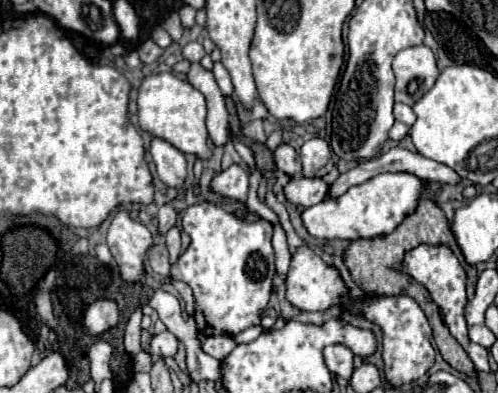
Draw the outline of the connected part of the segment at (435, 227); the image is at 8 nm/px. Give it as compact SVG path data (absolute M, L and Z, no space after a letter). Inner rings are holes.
M421 199L421 201L417 203L417 209L415 209L409 217L405 217L405 221L401 221L401 225L399 225L393 233L381 235L381 237L373 237L373 239L365 239L365 241L353 241L353 243L345 249L345 253L343 253L343 263L345 263L345 267L349 269L353 281L355 281L359 287L363 285L363 289L365 289L367 295L373 295L375 291L377 291L379 295L401 295L401 293L411 295L411 297L421 305L421 309L425 311L425 315L427 315L427 319L429 319L429 323L431 323L431 327L433 327L435 345L437 345L439 353L443 355L443 359L445 359L453 369L457 369L457 371L461 371L461 373L465 373L465 375L475 375L475 367L473 367L471 359L467 357L467 353L463 351L463 347L455 341L455 337L449 333L447 325L443 323L441 313L439 313L439 307L433 303L433 299L429 297L429 293L427 293L423 287L419 287L417 283L413 283L413 279L411 279L407 273L403 273L403 269L401 269L403 253L405 253L407 249L419 245L419 243L433 243L433 245L443 243L443 245L449 245L449 247L453 249L453 253L459 257L463 269L467 271L467 293L471 293L471 297L473 297L475 285L477 285L477 269L465 261L465 257L463 257L463 253L461 253L461 249L459 249L459 245L457 245L457 241L455 241L455 237L453 237L451 225L449 225L449 221L447 221L443 209L441 209L435 201L431 201L431 199Z

